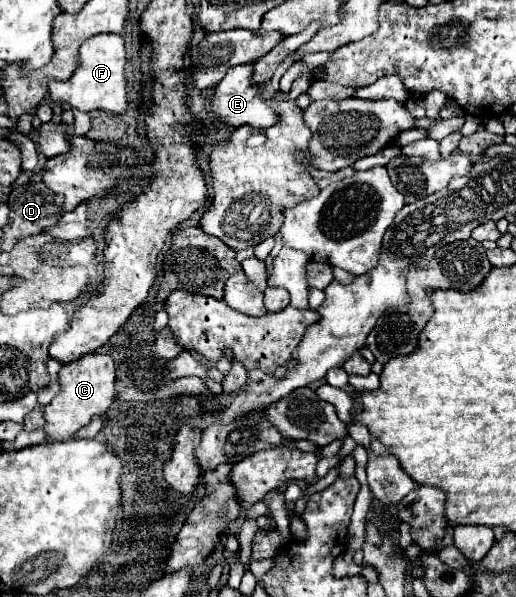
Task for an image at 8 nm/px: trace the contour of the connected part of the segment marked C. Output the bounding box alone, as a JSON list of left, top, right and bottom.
[44,355,116,441]

